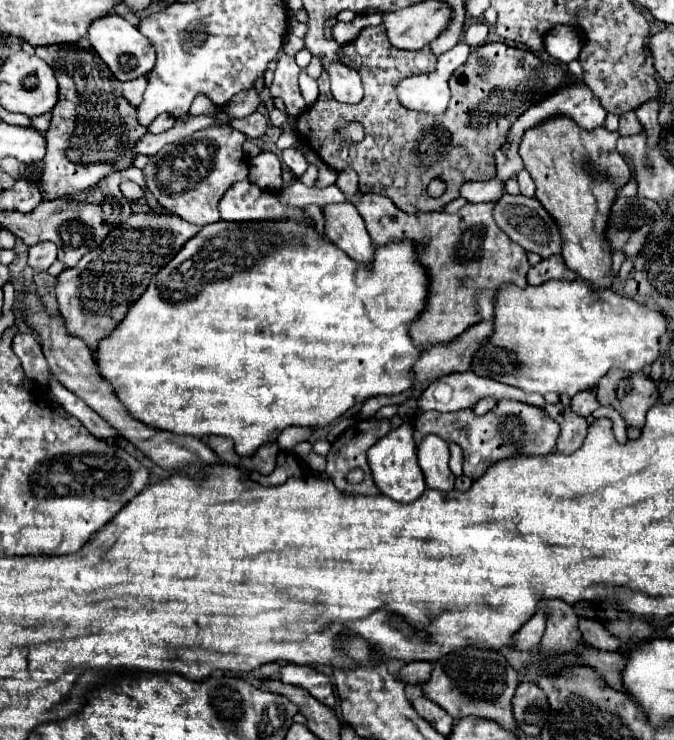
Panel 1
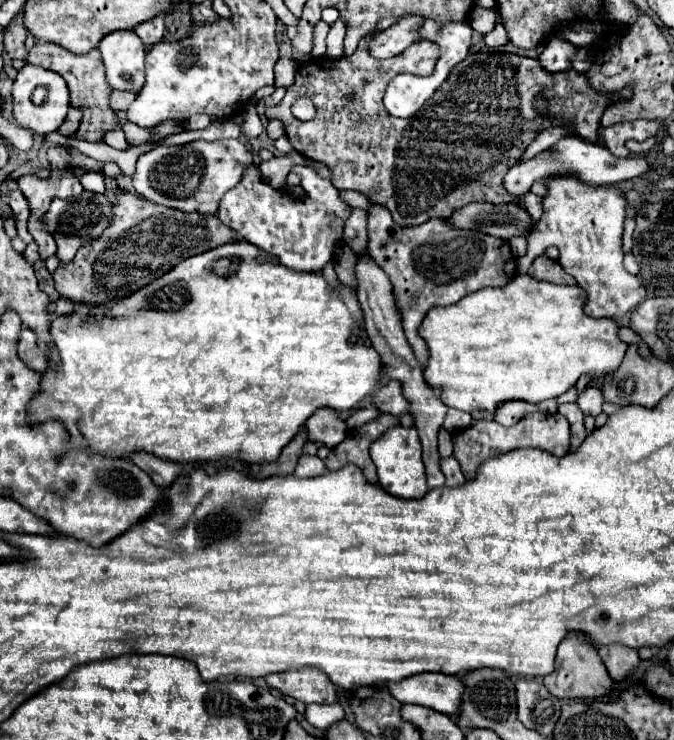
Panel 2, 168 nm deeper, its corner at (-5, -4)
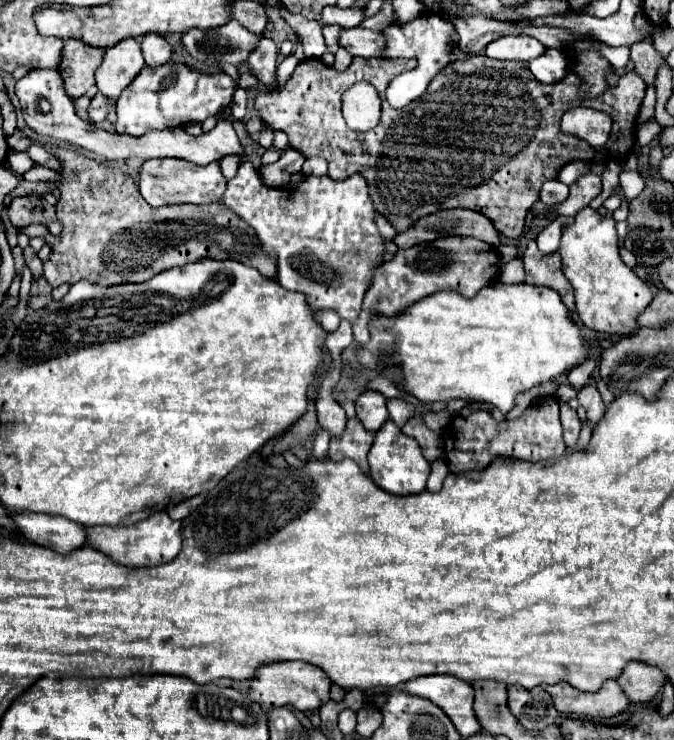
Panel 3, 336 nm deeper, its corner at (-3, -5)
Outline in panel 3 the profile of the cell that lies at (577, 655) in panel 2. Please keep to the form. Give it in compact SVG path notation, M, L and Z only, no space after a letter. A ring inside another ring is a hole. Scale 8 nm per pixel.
M615 681L605 683L605 687L597 693L583 693L567 687L567 683L551 685L545 689L549 691L549 695L553 695L555 709L565 715L577 713L593 719L611 719L615 715L621 715L629 707L629 699Z

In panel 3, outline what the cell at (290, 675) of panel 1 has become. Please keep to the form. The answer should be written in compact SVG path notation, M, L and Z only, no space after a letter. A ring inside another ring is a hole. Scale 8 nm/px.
M275 661L265 663L255 671L255 677L249 685L249 699L259 703L263 711L273 707L295 707L299 711L317 711L323 703L329 701L331 679L319 667L301 661Z

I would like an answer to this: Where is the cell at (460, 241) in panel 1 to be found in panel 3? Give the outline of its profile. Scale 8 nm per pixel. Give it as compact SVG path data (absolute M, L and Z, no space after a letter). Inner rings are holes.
M441 237L433 243L415 245L409 249L399 249L393 261L387 261L377 269L377 275L365 293L359 317L351 323L353 337L357 343L365 345L369 341L367 323L371 315L395 317L401 309L437 291L457 291L465 297L475 297L479 289L495 283L501 271L501 257L497 249L489 243L477 241L473 237Z

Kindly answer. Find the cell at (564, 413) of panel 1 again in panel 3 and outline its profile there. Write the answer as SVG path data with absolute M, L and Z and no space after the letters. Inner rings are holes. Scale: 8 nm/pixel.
M559 403L561 405L561 425L563 425L563 439L567 443L567 447L573 447L579 439L579 431L581 431L581 421L577 417L577 411L573 407L569 407L567 403Z

